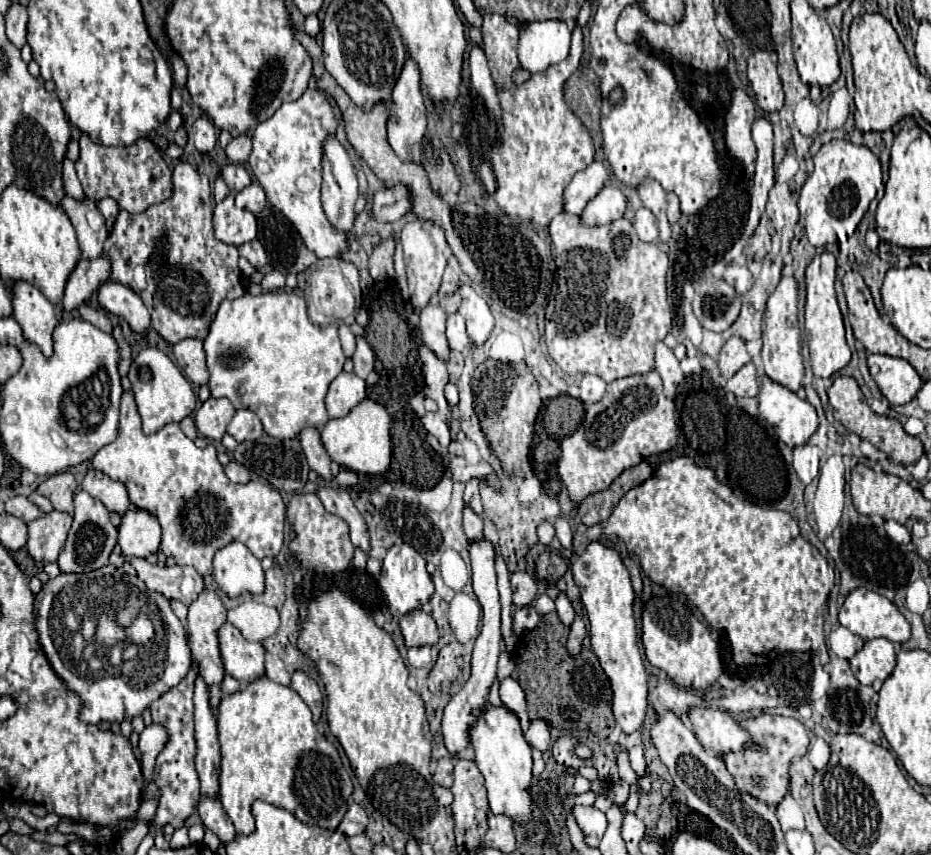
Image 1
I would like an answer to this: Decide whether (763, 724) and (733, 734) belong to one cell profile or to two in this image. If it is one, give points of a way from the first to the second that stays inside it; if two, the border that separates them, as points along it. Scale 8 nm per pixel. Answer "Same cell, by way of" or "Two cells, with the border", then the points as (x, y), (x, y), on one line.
Two cells, with the border (722, 757), (730, 753), (742, 753), (746, 749), (762, 749), (761, 745), (753, 742), (751, 735), (740, 725), (740, 722)

